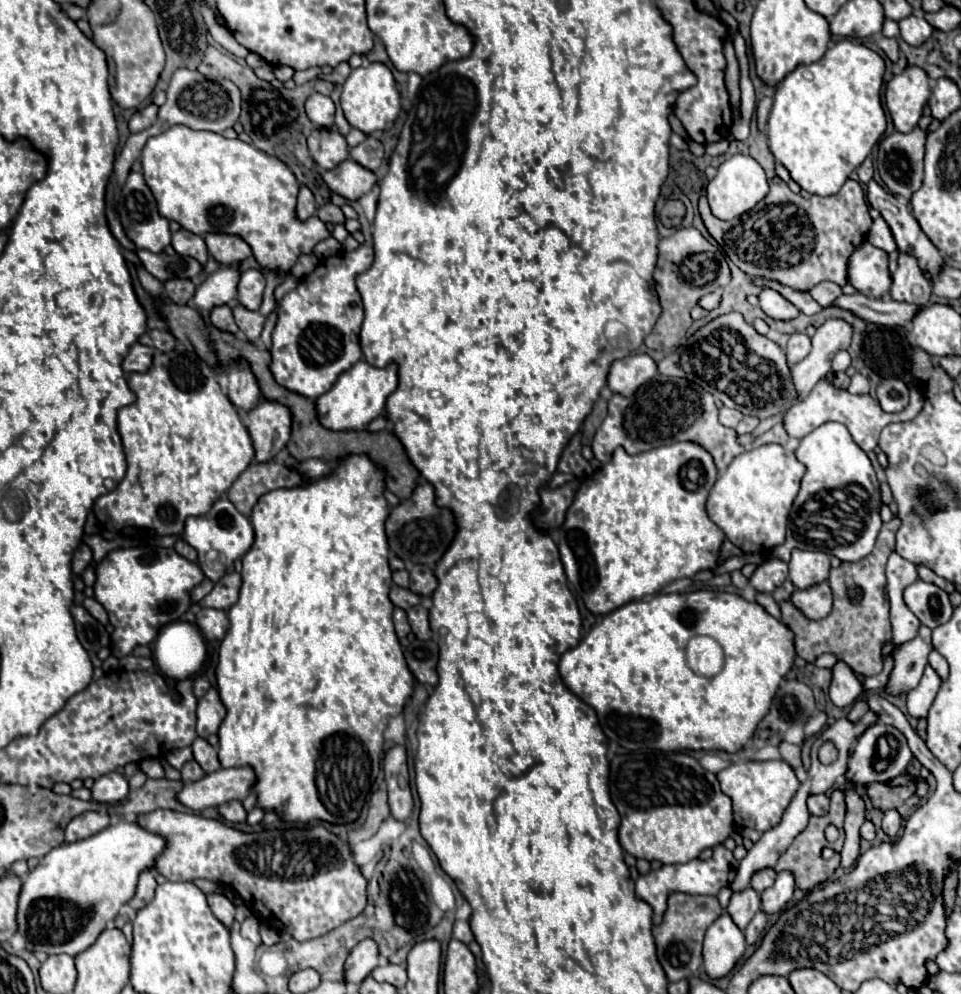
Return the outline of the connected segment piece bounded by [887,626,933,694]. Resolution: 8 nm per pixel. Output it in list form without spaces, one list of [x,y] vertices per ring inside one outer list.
[[[921,626],[917,640],[911,640],[905,644],[905,648],[897,648],[897,652],[893,652],[895,668],[887,684],[887,690],[891,694],[905,694],[909,688],[913,688],[913,684],[917,684],[931,648],[931,628]]]

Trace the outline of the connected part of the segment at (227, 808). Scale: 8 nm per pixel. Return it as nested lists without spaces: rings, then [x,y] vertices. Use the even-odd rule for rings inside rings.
[[[233,800],[233,802],[221,804],[221,806],[219,806],[219,812],[221,812],[223,818],[227,818],[229,822],[245,822],[245,820],[247,820],[247,812],[245,812],[241,800]]]

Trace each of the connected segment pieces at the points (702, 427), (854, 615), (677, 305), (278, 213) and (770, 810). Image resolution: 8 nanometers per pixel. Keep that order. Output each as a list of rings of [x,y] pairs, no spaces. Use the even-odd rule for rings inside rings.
[[[657,374],[647,384],[643,384],[633,396],[625,398],[621,394],[613,394],[609,400],[609,414],[601,424],[601,442],[593,442],[595,450],[601,448],[605,456],[613,454],[617,446],[623,446],[629,454],[647,452],[665,444],[693,440],[697,444],[705,444],[711,452],[719,472],[723,472],[731,460],[745,452],[745,448],[737,442],[737,434],[733,428],[725,428],[719,424],[719,410],[709,392],[691,386],[683,378],[669,378]]]
[[[893,518],[883,524],[875,548],[869,556],[859,562],[843,562],[839,568],[831,570],[829,586],[833,592],[833,610],[823,620],[805,620],[793,604],[781,602],[781,622],[795,636],[795,652],[807,662],[813,662],[819,654],[831,652],[837,658],[845,660],[853,672],[863,676],[875,676],[883,670],[881,648],[889,642],[889,598],[887,598],[887,578],[885,578],[885,562],[889,554],[895,550],[895,534],[901,520]]]
[[[679,228],[673,236],[661,238],[659,242],[659,260],[655,266],[655,288],[659,294],[659,302],[663,308],[661,318],[657,320],[653,332],[645,338],[645,346],[651,350],[667,352],[669,348],[677,346],[681,338],[687,334],[691,326],[691,308],[697,306],[701,296],[715,292],[717,288],[723,288],[731,280],[731,270],[725,258],[725,252],[721,246],[711,244],[705,240],[705,236],[695,228]],[[699,254],[705,254],[705,258],[699,258]]]
[[[177,124],[163,134],[151,136],[147,140],[141,152],[141,164],[145,184],[151,188],[161,216],[179,222],[185,230],[193,234],[217,232],[241,236],[253,248],[257,262],[265,270],[285,268],[285,272],[289,272],[303,252],[311,252],[319,240],[325,240],[329,236],[325,224],[317,216],[311,216],[305,222],[297,220],[295,204],[299,194],[299,182],[293,172],[281,160],[241,140],[229,140],[209,130],[191,130],[189,126]]]
[[[785,760],[729,764],[717,774],[717,780],[721,784],[721,792],[727,794],[733,802],[735,822],[741,822],[747,828],[755,828],[757,832],[767,832],[781,822],[785,808],[799,788],[799,780]]]

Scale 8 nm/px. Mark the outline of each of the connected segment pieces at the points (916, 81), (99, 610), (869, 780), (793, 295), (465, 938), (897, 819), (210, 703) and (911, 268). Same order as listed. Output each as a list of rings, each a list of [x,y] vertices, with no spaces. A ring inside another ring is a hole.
[[[907,66],[903,74],[887,82],[885,102],[897,132],[911,132],[917,126],[929,94],[929,76],[917,66]]]
[[[85,598],[83,606],[87,608],[87,612],[89,612],[93,618],[101,620],[101,624],[107,624],[107,622],[109,622],[109,620],[107,620],[107,612],[105,612],[105,608],[103,608],[95,598]]]
[[[875,724],[873,728],[869,728],[869,732],[865,732],[865,736],[861,736],[861,740],[857,740],[853,756],[847,762],[847,770],[845,770],[845,780],[853,782],[857,786],[865,786],[865,784],[873,784],[873,782],[889,782],[893,778],[897,778],[899,774],[905,772],[905,768],[909,766],[913,754],[907,746],[905,736],[885,724]]]
[[[753,278],[753,280],[755,280],[757,286],[771,286],[773,290],[781,292],[789,302],[793,302],[793,306],[797,306],[797,308],[799,308],[803,314],[807,314],[807,316],[815,316],[815,314],[819,314],[819,312],[823,310],[823,306],[819,306],[819,304],[811,298],[809,292],[793,292],[791,288],[785,288],[785,286],[781,286],[781,284],[777,284],[777,282],[771,282],[771,280],[761,280],[761,278]]]
[[[457,920],[455,926],[453,926],[453,938],[455,940],[461,940],[463,944],[469,944],[473,940],[473,932],[469,928],[469,922],[461,922]]]
[[[887,810],[883,816],[883,830],[889,838],[897,838],[897,832],[901,828],[901,816],[897,810]]]
[[[217,688],[207,690],[207,694],[199,700],[199,706],[197,706],[197,734],[201,738],[217,734],[225,714],[227,710],[219,698]]]
[[[901,252],[899,256],[899,268],[893,274],[891,298],[899,302],[913,302],[917,306],[925,306],[931,300],[931,284],[911,252]]]

